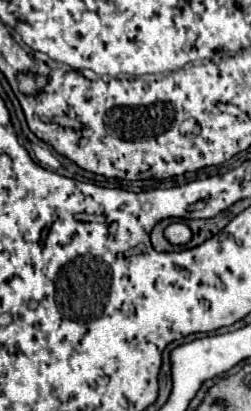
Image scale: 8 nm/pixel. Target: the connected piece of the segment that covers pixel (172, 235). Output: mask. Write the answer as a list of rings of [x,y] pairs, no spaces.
[[[171,224],[165,230],[165,238],[173,244],[185,244],[185,242],[191,240],[191,232],[185,224]]]

